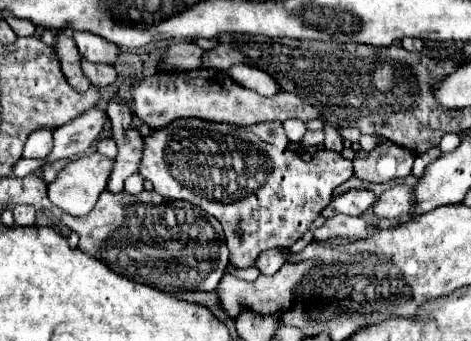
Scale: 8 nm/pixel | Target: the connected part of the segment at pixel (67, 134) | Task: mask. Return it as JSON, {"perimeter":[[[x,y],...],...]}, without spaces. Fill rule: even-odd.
{"perimeter":[[[92,106],[90,110],[84,110],[78,118],[56,128],[54,130],[54,150],[48,156],[48,162],[84,154],[104,130],[106,120],[108,118],[104,110],[100,110],[98,106]]]}

